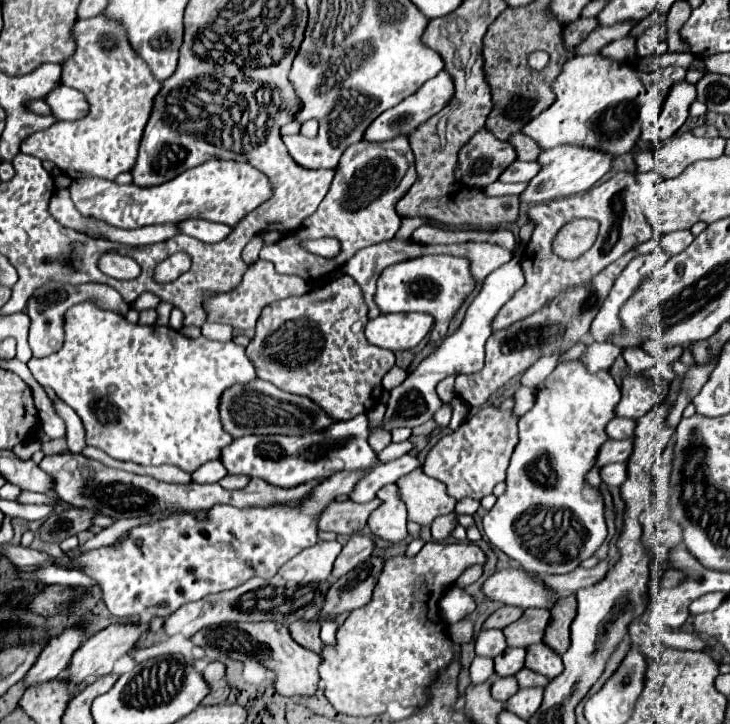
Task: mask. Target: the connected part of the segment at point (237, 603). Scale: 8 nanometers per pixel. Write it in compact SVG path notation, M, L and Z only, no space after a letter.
M317 542L315 546L309 546L301 550L295 558L285 562L279 572L269 578L251 578L243 586L211 594L199 602L189 602L175 610L171 618L165 622L165 634L183 634L185 638L191 638L197 630L221 622L261 622L261 620L273 620L273 622L293 622L297 618L303 618L305 608L321 606L323 594L327 594L331 586L331 570L333 562L341 552L339 542Z

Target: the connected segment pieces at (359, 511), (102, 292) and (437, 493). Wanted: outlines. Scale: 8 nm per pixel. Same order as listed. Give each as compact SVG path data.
M351 500L345 502L329 502L329 506L319 514L317 526L319 530L335 532L335 534L357 534L365 528L369 514L379 506L379 500L371 500L365 504L357 504Z
M49 282L45 286L41 286L39 290L35 290L35 294L27 300L27 316L31 318L31 326L29 326L29 346L33 350L33 356L41 358L41 356L49 356L53 352L57 352L63 346L63 322L65 322L65 312L79 302L85 300L95 300L101 306L107 306L113 312L119 314L127 314L129 306L123 302L123 298L119 298L119 294L115 290L111 290L109 286L99 286L99 284L59 284L59 282Z
M421 468L403 476L397 486L401 490L403 502L407 504L409 520L421 526L431 524L437 516L453 512L457 504L453 498L447 498L445 484L435 478L429 478Z

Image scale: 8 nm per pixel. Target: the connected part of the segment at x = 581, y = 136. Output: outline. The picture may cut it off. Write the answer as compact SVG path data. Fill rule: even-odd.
M585 54L569 60L553 82L553 92L557 100L537 118L533 118L523 134L533 136L533 140L543 148L555 148L561 144L581 144L609 154L621 156L629 152L641 134L641 126L659 114L667 90L677 82L685 80L687 70L681 66L667 66L655 72L639 72L631 64L605 58L603 54Z

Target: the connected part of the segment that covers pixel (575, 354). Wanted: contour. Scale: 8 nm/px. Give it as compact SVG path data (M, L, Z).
M579 342L576 345L574 345L572 348L570 348L567 352L564 352L561 355L561 358L559 360L560 363L567 362L571 360L578 359L581 354L586 350L587 345L583 342Z

